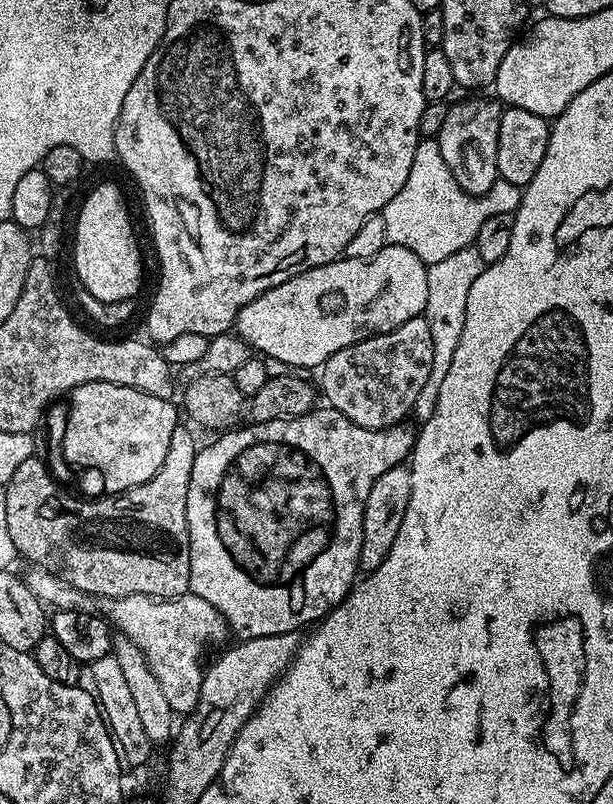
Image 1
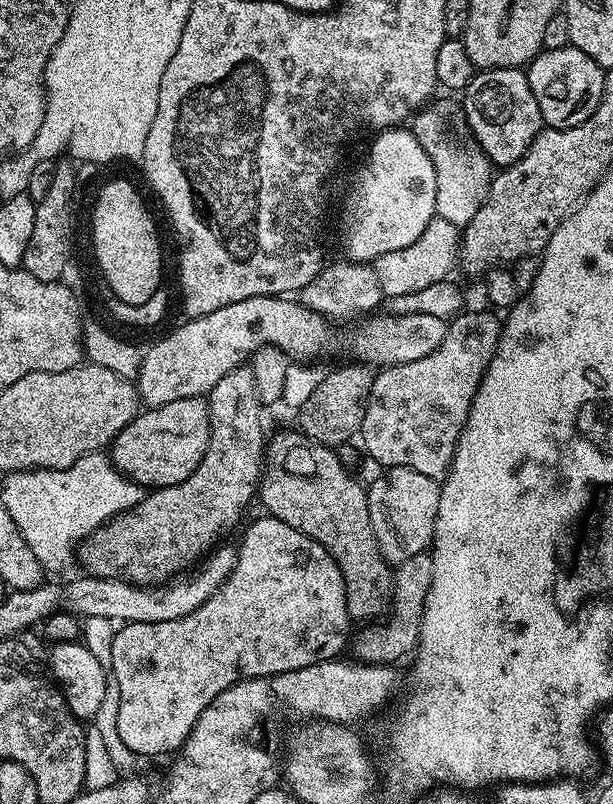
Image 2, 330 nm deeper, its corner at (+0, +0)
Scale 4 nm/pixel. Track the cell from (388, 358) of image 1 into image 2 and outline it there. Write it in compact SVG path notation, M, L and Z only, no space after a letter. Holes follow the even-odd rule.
M461 311L451 317L442 346L426 358L381 367L370 386L358 440L381 469L409 468L443 481L452 466L456 443L480 379L500 341L501 317L495 311Z

